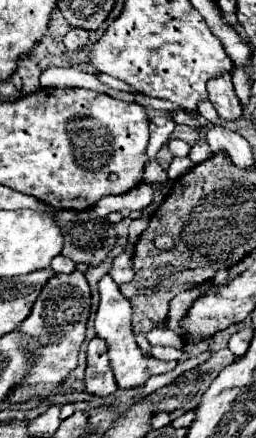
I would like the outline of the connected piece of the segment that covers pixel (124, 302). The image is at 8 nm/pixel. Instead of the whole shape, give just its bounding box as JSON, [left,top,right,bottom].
[94,274,178,388]

